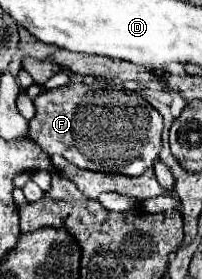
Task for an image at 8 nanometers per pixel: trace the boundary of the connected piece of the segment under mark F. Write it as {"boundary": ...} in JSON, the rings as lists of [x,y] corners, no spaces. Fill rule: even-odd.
{"boundary":[[[99,79],[99,87],[89,87],[87,83],[71,81],[61,89],[43,91],[33,101],[37,115],[31,121],[29,133],[33,141],[47,153],[47,155],[63,155],[69,163],[91,169],[91,171],[105,171],[105,173],[123,173],[129,177],[139,177],[143,171],[153,167],[161,151],[161,131],[163,131],[163,117],[145,101],[141,93],[129,93],[127,89]]]}

